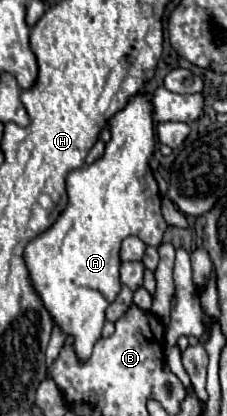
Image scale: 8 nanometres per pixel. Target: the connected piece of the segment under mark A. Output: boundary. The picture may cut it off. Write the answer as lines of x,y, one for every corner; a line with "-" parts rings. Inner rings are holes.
136,94
128,106
110,118
108,124
112,132
112,140
106,144
106,154
96,160
92,166
84,166
68,174
66,178
66,194
68,204
58,220
40,236
28,242
24,248
24,262
28,268
30,284
38,298
42,300
44,308
52,316
54,326
58,326
66,336
74,338
74,354
78,362
86,362
94,344
100,338
104,326
104,312
116,300
122,282
120,282
120,242
126,236
138,236
148,246
160,246
168,224
160,214
160,192
158,184
152,176
148,160
154,152
156,138
154,138
154,120
152,120
152,104
150,96

